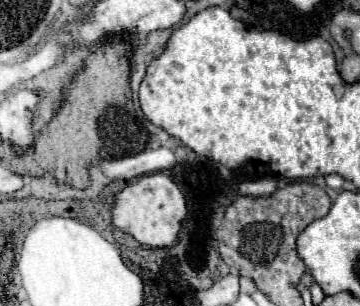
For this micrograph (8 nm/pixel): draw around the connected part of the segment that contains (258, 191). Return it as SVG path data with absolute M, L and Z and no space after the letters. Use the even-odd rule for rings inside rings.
M261 178L261 180L247 180L239 184L239 194L251 198L267 198L277 190L275 178Z

